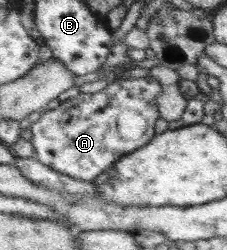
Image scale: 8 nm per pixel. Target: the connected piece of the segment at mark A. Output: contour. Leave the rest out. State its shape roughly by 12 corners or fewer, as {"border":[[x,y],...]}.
{"border":[[148,75],[53,104],[36,159],[93,182],[156,134]]}

